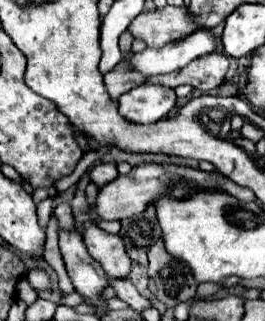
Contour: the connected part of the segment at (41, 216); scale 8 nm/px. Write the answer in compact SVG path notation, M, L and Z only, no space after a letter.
M50 197L42 202L40 202L37 205L37 217L38 217L38 222L42 229L46 231L48 222L51 218L51 213L53 212L53 203L54 203L55 197Z

